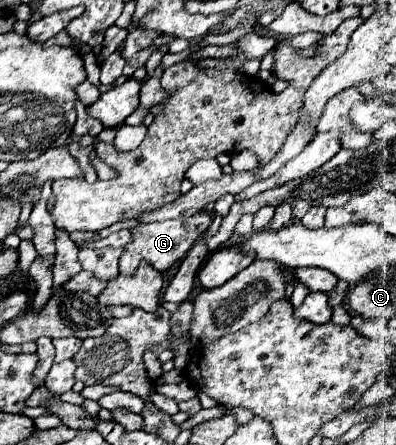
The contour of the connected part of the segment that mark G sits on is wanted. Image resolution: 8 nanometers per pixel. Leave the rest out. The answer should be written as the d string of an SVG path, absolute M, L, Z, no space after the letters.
M197 212L197 214L187 216L187 218L175 218L175 220L149 222L149 224L135 226L131 230L131 242L125 246L125 250L119 258L119 272L133 274L141 260L149 262L159 272L167 270L169 266L173 266L177 260L181 260L191 250L195 240L207 232L209 224L211 224L211 216L207 212Z

